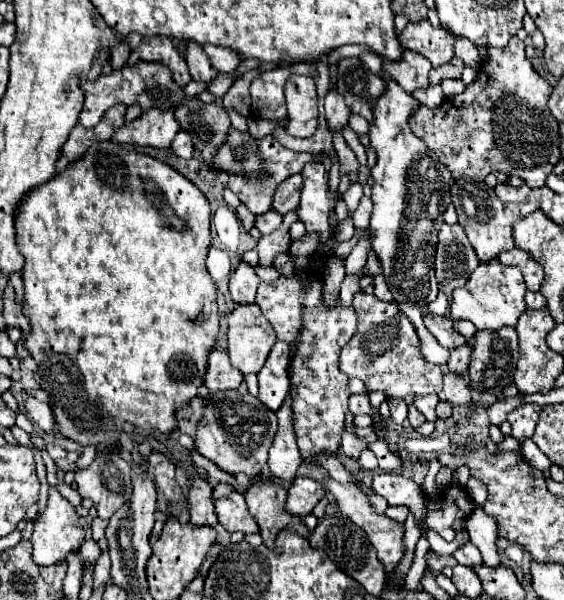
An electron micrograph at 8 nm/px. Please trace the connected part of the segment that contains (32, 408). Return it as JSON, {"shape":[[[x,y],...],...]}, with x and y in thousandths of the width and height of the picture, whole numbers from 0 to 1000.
{"shape":[[[48,662],[44,665],[44,692],[62,708],[69,708],[80,722],[90,722],[98,715],[98,698],[94,698],[90,678],[83,672],[62,665],[62,662]]]}

